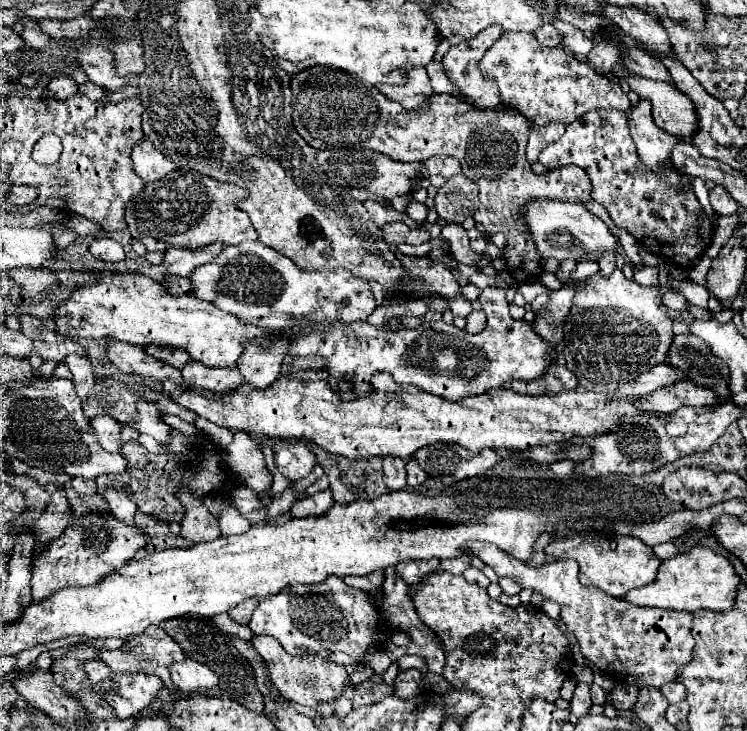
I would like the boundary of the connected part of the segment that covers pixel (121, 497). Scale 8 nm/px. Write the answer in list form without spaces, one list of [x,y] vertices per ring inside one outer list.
[[[115,489],[107,490],[105,499],[108,502],[112,514],[116,514],[122,522],[132,522],[134,514],[136,514],[136,505],[128,498],[128,496]]]

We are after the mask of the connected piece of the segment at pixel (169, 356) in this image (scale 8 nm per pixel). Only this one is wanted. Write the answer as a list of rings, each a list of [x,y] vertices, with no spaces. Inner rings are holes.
[[[148,344],[146,352],[164,360],[164,362],[168,362],[170,366],[176,366],[176,368],[182,368],[184,362],[188,362],[188,352],[180,350],[180,348],[162,348],[158,344]]]

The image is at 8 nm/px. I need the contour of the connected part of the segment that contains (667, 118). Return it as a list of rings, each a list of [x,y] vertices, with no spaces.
[[[614,70],[614,74],[624,76],[638,96],[650,98],[656,126],[672,136],[686,140],[694,136],[694,132],[698,130],[696,108],[684,94],[680,94],[680,90],[660,80],[636,78],[634,74],[628,74],[628,70]]]

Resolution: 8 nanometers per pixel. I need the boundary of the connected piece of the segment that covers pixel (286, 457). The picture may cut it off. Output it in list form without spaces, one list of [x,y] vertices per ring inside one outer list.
[[[304,442],[274,444],[274,460],[276,460],[276,468],[290,480],[306,478],[316,464],[316,456]]]

